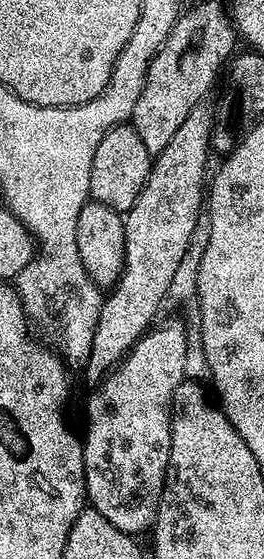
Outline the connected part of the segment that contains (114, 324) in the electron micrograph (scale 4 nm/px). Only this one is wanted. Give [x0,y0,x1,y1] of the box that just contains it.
[82,103,214,383]

